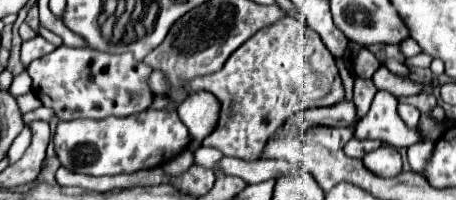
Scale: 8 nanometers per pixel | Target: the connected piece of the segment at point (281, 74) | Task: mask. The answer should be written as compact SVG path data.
M285 16L251 36L229 56L219 72L191 80L191 90L207 90L221 102L219 124L203 140L203 146L217 148L225 156L245 162L263 160L267 140L293 114L307 108L331 106L345 98L333 54L329 54L315 30L293 16Z

